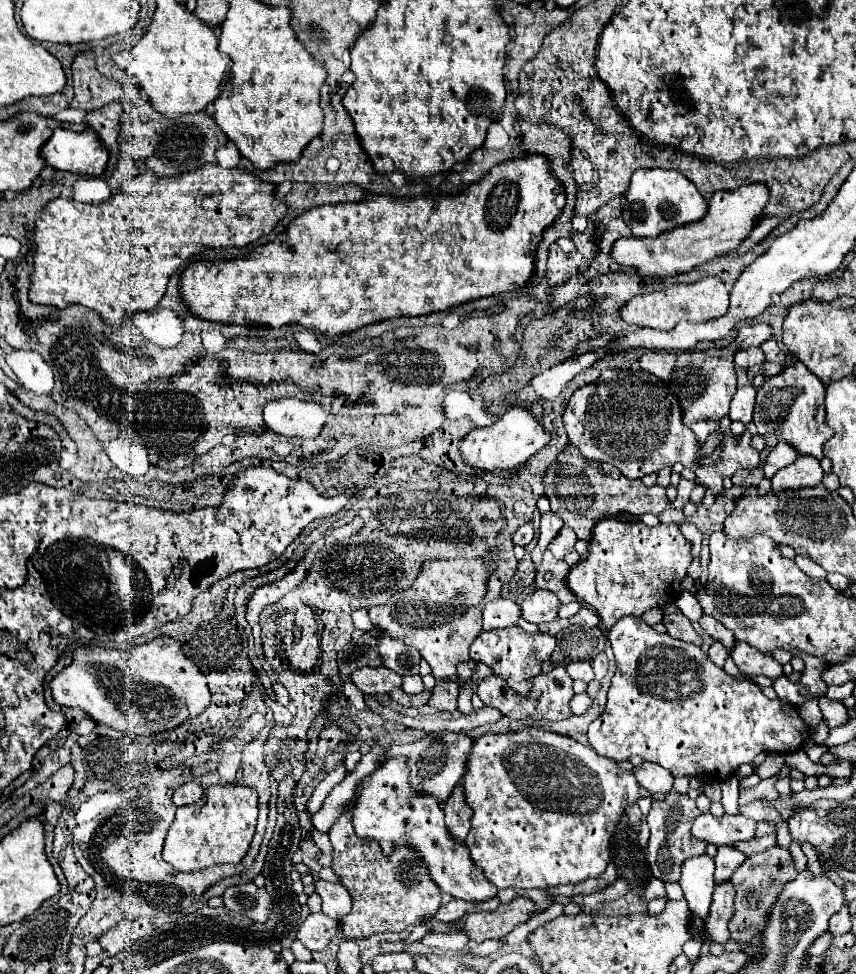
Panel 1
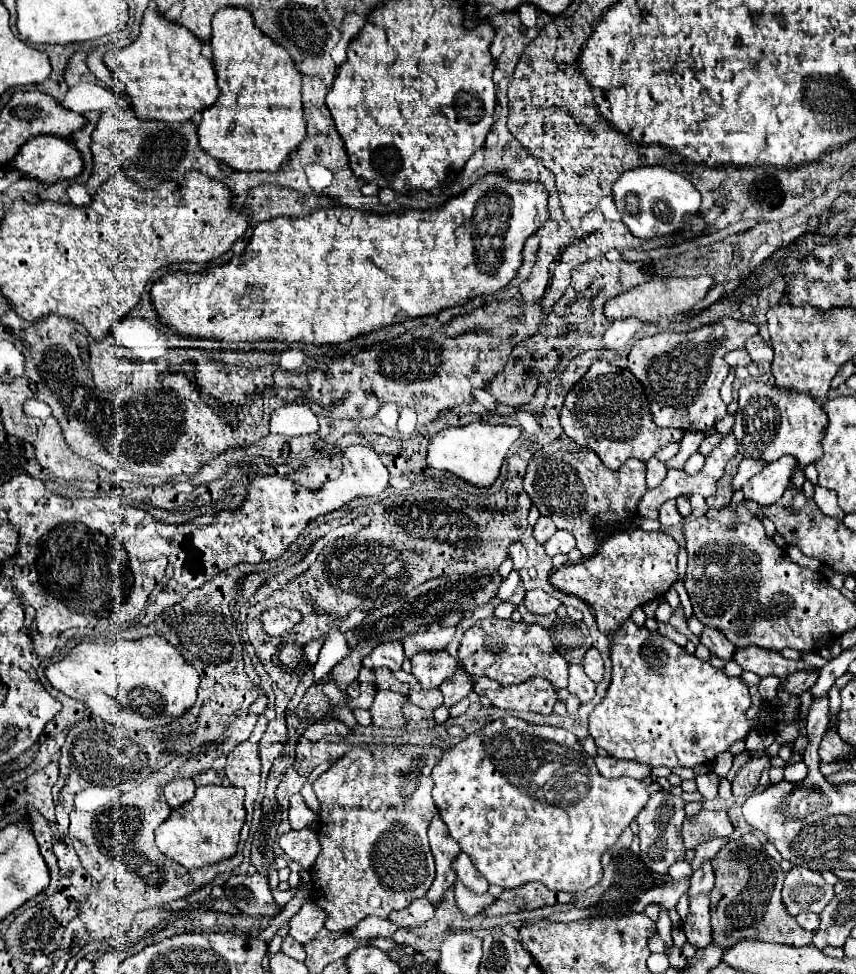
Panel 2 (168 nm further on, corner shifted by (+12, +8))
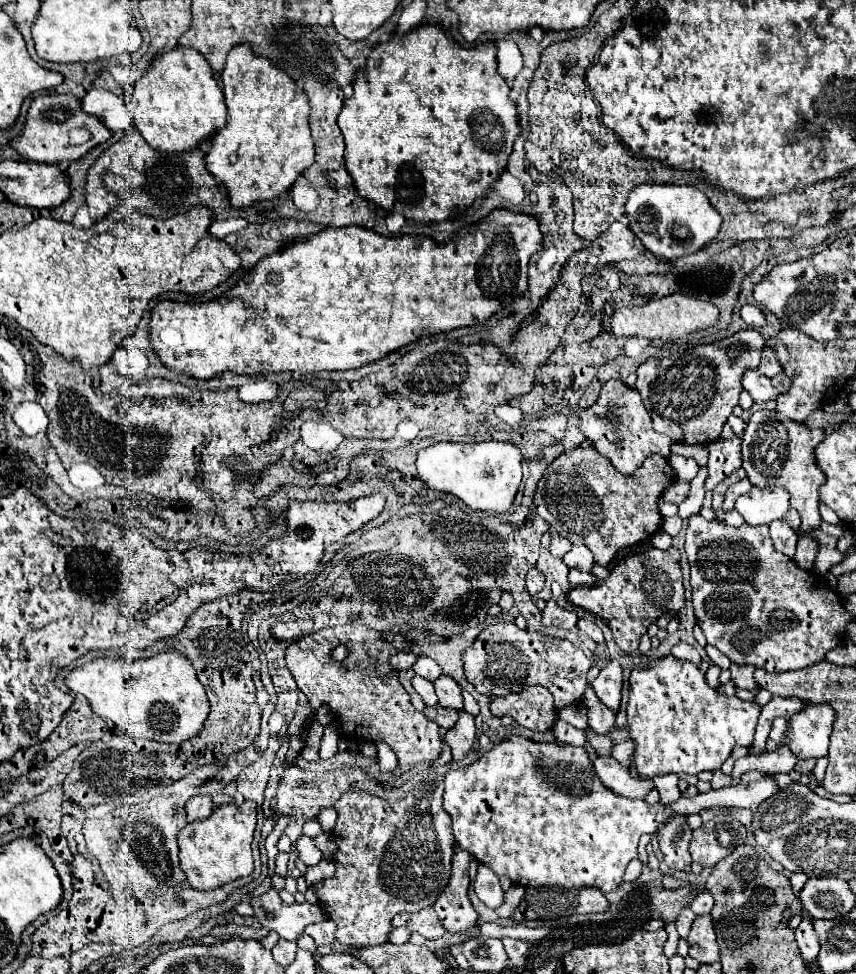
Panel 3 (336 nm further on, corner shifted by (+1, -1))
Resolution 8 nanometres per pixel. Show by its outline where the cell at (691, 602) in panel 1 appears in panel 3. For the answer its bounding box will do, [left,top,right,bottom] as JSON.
[706,645,730,669]

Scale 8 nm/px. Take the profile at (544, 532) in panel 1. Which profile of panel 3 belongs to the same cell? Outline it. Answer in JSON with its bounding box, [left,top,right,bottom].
[548,535,572,557]

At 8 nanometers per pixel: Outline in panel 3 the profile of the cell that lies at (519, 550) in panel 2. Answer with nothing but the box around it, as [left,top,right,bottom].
[526,567,544,595]

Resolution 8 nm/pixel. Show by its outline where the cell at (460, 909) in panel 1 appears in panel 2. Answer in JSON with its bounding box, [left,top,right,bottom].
[389,898,435,928]

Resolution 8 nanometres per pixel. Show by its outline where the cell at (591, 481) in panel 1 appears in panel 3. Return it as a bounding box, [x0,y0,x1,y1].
[534,445,676,567]

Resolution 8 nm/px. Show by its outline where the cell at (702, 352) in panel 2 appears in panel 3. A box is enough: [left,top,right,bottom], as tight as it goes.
[636,329,764,445]

